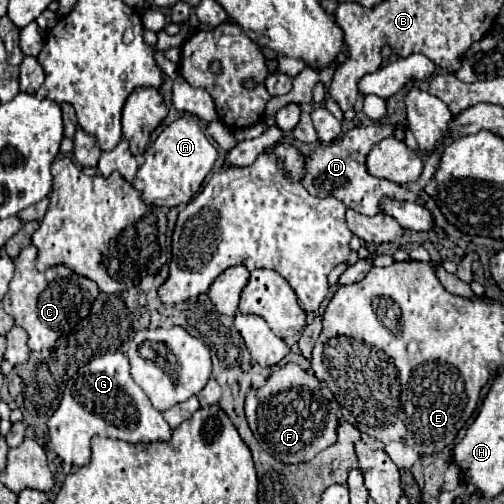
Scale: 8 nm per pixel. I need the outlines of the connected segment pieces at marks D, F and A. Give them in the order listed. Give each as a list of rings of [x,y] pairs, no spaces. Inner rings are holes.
[[[374,124],[374,126],[356,126],[350,132],[346,132],[340,140],[334,140],[332,144],[320,146],[308,160],[306,160],[306,176],[302,180],[302,184],[306,186],[306,190],[314,196],[334,196],[338,200],[342,200],[348,208],[366,214],[366,216],[374,216],[380,214],[380,202],[382,198],[390,198],[390,200],[408,200],[414,204],[424,204],[424,200],[402,188],[396,182],[390,180],[380,180],[368,174],[366,170],[366,154],[372,150],[372,146],[376,146],[380,140],[388,138],[394,134],[396,128],[402,128],[400,124]]]
[[[288,362],[274,370],[262,388],[252,388],[246,396],[246,418],[260,446],[284,464],[312,460],[318,452],[336,442],[340,410],[324,382],[298,364]]]
[[[184,114],[182,118],[166,126],[156,138],[156,142],[146,150],[144,164],[138,168],[132,184],[142,194],[142,200],[146,204],[168,206],[168,208],[188,204],[192,196],[200,190],[206,174],[212,170],[216,156],[218,156],[216,148],[202,132],[198,120],[190,114]]]

